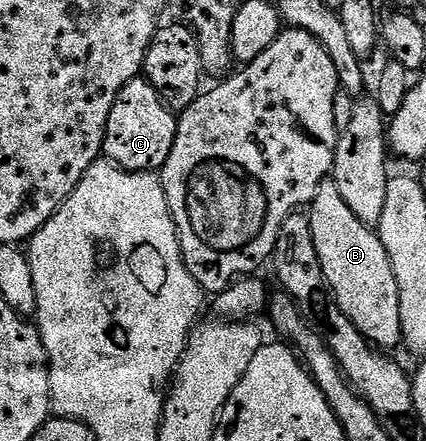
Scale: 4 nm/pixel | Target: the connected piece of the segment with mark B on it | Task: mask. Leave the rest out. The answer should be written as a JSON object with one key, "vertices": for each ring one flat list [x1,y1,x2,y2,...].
{"vertices":[[326,181,319,185,313,202,307,208,311,221,311,237,315,237,315,250,319,253,319,265,323,265,325,286,343,313,378,349,401,347,401,318,399,317,399,285,395,273,391,273,391,257,383,249,383,241,374,228,365,227,355,213,351,213,347,201,339,189]]}

